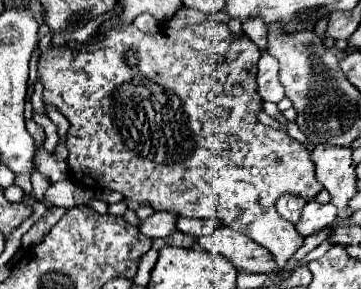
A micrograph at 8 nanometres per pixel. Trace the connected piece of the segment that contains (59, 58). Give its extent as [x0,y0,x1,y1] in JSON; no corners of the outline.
[39,21,323,267]

